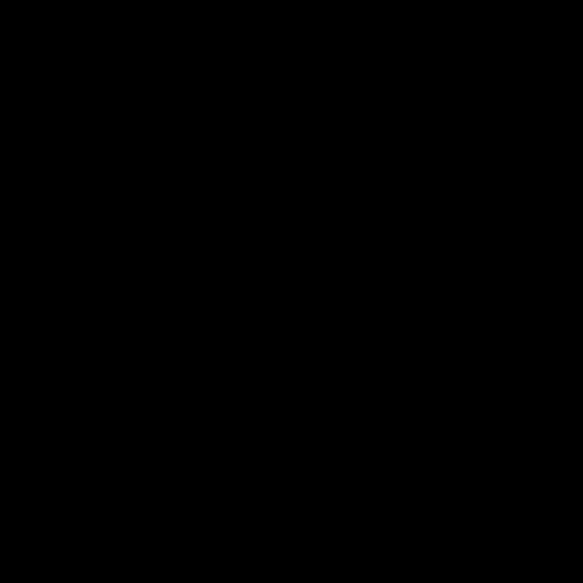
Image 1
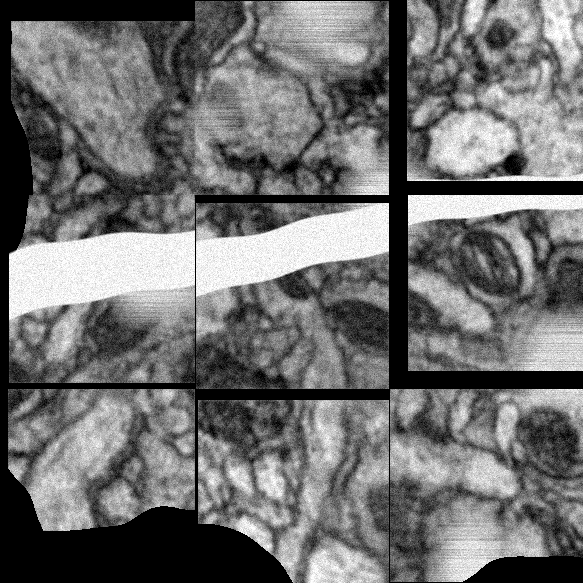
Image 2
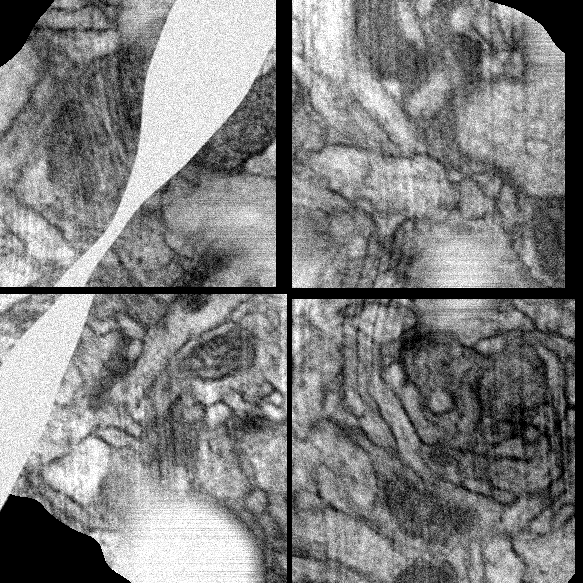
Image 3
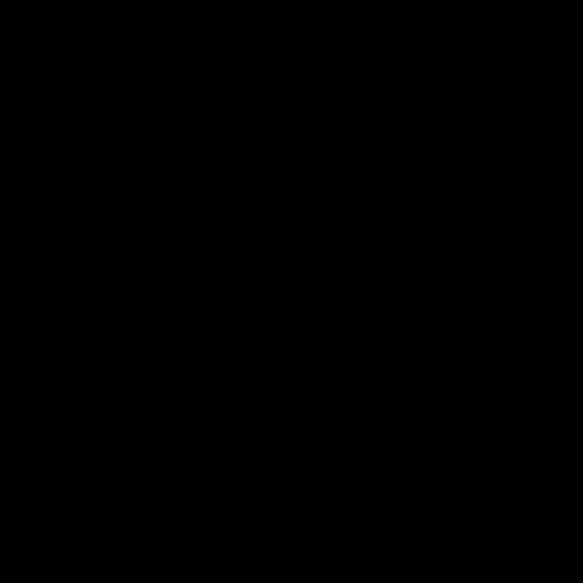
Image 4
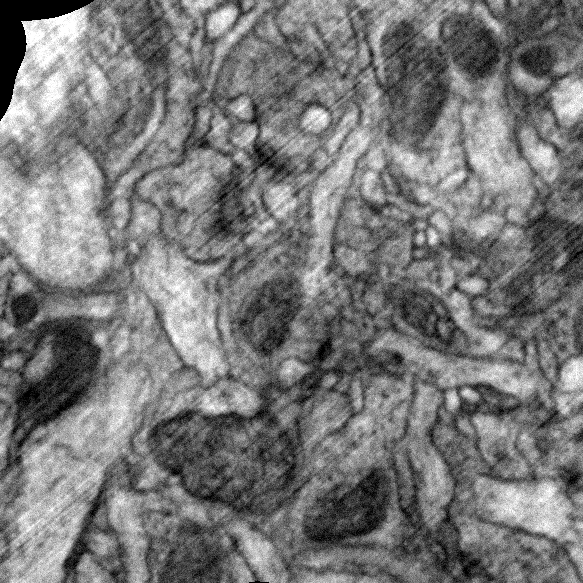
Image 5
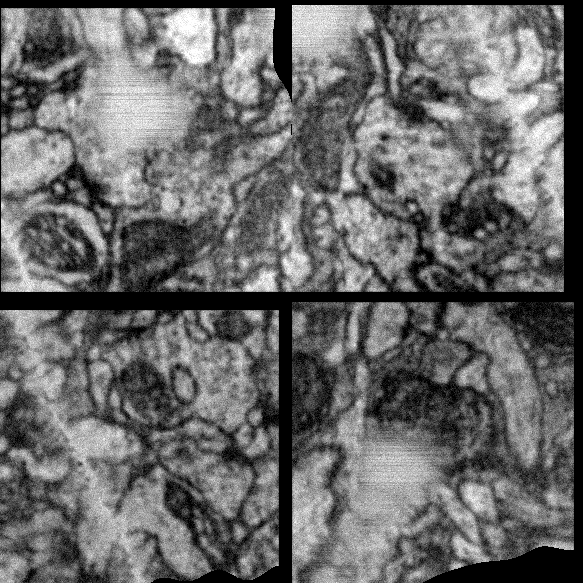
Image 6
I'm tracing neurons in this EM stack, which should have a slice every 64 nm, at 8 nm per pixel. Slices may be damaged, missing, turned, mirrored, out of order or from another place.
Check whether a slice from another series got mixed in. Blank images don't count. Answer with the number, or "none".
none

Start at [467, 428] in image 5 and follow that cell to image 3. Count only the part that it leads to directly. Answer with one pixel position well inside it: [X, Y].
[102, 325]

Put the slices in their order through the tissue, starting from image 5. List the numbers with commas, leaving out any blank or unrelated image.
5, 3, 6, 2

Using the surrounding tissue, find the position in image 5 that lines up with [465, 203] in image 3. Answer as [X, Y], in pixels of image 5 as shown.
[148, 223]

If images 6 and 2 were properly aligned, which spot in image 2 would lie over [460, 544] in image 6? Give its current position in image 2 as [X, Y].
[246, 526]

